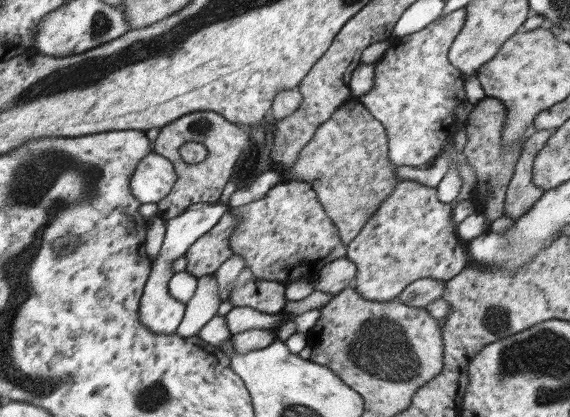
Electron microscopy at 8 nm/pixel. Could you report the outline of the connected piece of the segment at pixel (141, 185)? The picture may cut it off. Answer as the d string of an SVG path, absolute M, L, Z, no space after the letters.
M152 151L136 164L136 171L130 177L130 191L142 205L158 204L170 194L176 180L172 161Z

